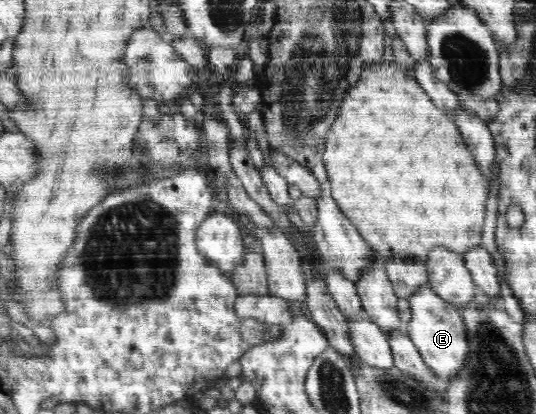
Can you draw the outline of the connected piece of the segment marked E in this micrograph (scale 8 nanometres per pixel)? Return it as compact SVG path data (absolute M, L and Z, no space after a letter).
M429 284L420 286L407 298L411 309L406 334L421 353L424 363L442 380L458 377L468 359L468 338L460 308L442 299Z

